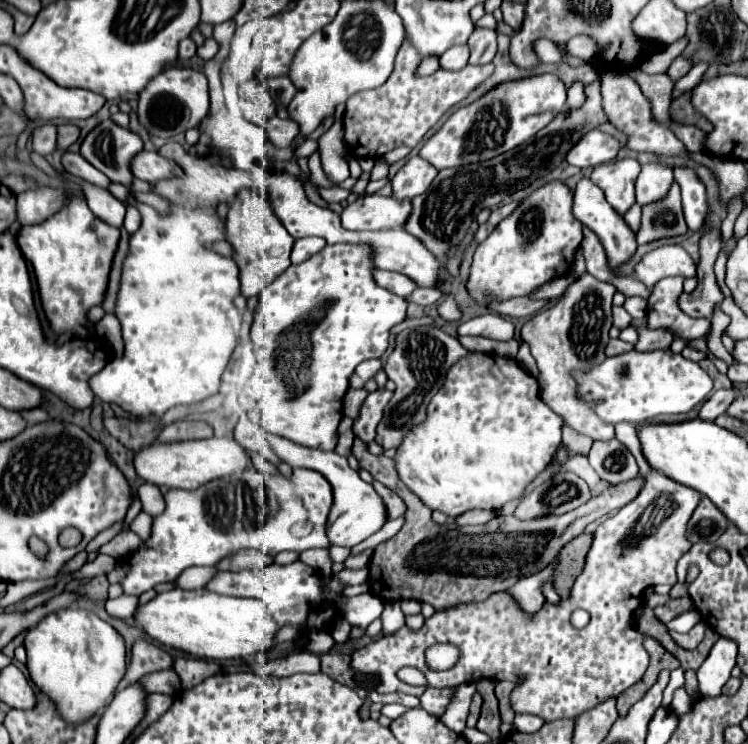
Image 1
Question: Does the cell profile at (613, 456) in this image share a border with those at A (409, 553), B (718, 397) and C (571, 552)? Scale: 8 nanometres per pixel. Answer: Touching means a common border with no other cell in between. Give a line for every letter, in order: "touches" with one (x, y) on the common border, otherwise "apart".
A: touches (624, 481)
B: apart
C: apart

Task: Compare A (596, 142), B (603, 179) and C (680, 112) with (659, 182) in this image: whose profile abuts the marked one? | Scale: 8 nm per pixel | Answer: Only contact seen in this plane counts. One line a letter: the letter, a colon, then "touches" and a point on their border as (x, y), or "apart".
A: apart
B: touches (635, 182)
C: apart

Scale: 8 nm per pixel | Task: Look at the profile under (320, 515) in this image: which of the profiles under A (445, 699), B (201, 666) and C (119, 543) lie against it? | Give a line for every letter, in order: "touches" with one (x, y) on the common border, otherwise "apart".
A: apart
B: apart
C: touches (134, 551)

